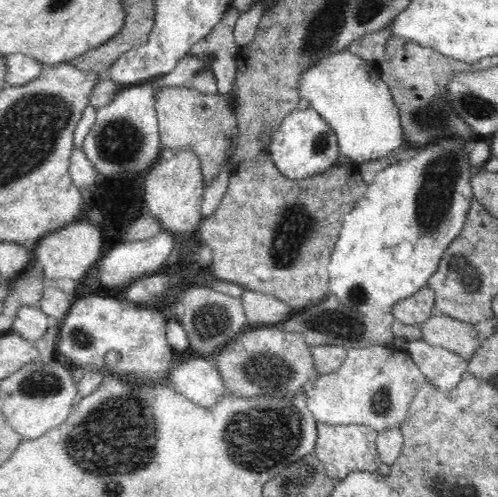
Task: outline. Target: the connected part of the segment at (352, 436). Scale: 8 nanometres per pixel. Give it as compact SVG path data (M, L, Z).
M317 422L317 441L314 451L319 460L324 464L328 476L335 480L342 480L350 472L374 472L382 465L378 447L376 447L376 436L378 431L372 427L362 425L329 425Z

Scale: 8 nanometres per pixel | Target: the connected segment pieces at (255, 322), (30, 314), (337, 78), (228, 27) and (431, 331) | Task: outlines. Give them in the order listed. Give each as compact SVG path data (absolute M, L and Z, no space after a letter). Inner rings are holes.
M246 289L240 299L251 327L280 326L296 311L274 296L253 290Z
M20 306L16 313L10 332L19 334L24 340L36 345L48 330L49 318L38 306Z
M349 49L322 56L316 64L310 64L298 80L300 102L298 108L312 107L335 132L339 154L351 158L357 164L371 163L394 155L403 145L403 130L400 113L389 86L382 80L379 64L356 56Z
M231 6L224 14L224 18L214 27L214 30L204 40L193 44L187 54L212 58L220 50L236 52L238 45L235 43L233 32L236 21L240 17L241 12Z
M433 316L420 325L422 340L432 346L447 348L450 352L469 361L474 352L482 346L474 325L450 318L450 316Z

